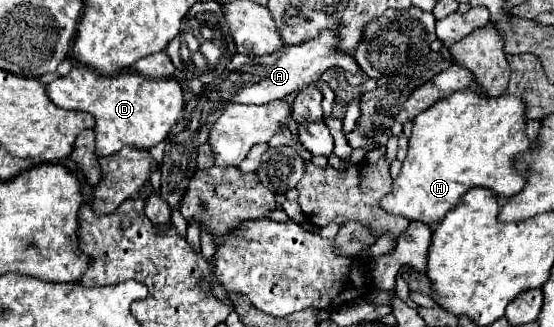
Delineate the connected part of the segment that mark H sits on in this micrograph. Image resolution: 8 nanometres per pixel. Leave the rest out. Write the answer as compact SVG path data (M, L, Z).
M475 87L439 99L439 103L433 103L413 119L407 159L399 177L393 181L391 193L385 195L379 205L409 221L433 225L439 223L471 187L489 187L499 197L513 197L527 185L529 175L529 171L515 167L517 155L533 149L525 133L525 111L527 105L519 95L505 93L499 95L499 99L487 99L487 95L479 95Z

